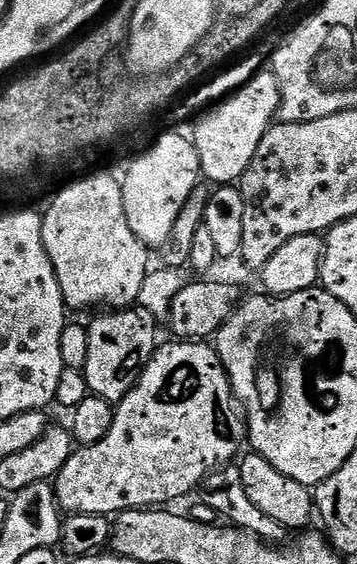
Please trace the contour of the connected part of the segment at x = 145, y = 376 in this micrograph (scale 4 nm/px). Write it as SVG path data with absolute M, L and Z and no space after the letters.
M170 340L158 347L152 354L149 361L144 364L139 372L139 379L135 381L135 387L126 394L124 398L115 406L115 415L113 416L113 428L109 428L109 436L105 440L97 440L97 444L92 446L79 446L70 456L61 468L61 472L56 474L53 479L55 487L55 499L59 501L60 507L67 514L105 514L108 516L118 516L124 510L137 510L140 508L159 508L164 504L171 504L174 498L183 498L211 469L222 467L230 463L231 457L235 453L240 453L239 445L245 442L245 422L242 417L231 414L233 407L233 395L231 393L231 381L225 372L225 368L219 359L219 353L216 352L214 345L208 344L203 340Z

